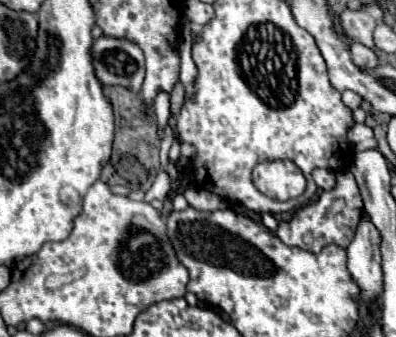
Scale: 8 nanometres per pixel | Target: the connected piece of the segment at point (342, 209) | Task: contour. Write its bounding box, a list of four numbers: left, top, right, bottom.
[277,170,363,254]

